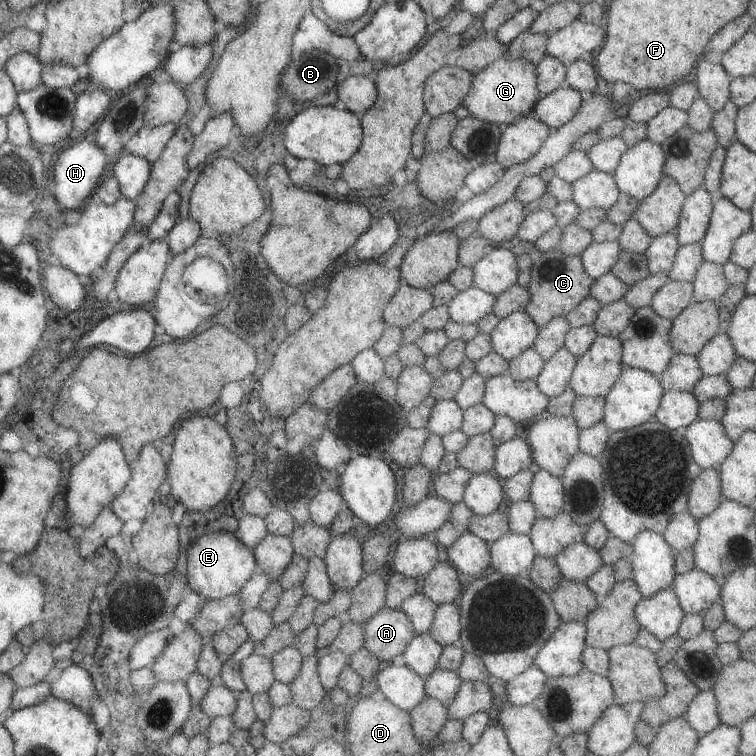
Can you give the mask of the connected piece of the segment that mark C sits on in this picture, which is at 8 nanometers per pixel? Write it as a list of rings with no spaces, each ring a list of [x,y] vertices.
[[[555,249],[534,254],[530,269],[530,280],[526,290],[530,298],[522,309],[535,324],[535,327],[543,327],[551,318],[563,317],[570,312],[581,300],[588,296],[589,288],[593,285],[591,279],[583,271],[582,263],[578,256],[568,256]]]

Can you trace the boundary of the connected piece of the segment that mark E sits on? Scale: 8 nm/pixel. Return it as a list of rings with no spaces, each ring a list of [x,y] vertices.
[[[209,531],[200,535],[187,548],[187,583],[192,592],[185,594],[173,610],[179,621],[187,622],[195,616],[206,601],[220,600],[236,594],[258,569],[251,549],[246,548],[231,533]]]

